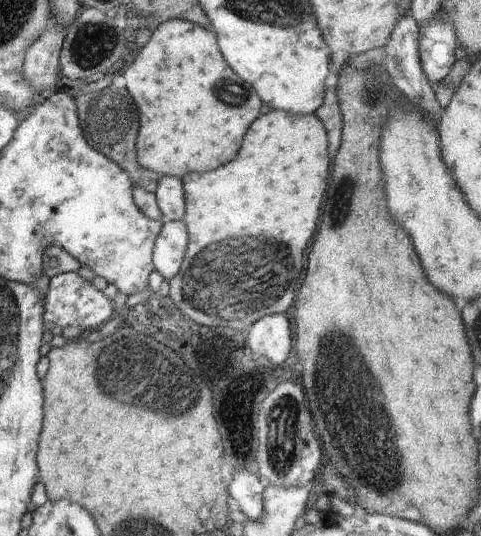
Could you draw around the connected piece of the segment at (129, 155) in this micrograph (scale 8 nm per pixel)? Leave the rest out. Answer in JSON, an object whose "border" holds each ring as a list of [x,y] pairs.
{"border":[[[111,84],[103,91],[79,92],[75,95],[74,101],[79,113],[79,125],[89,147],[117,163],[139,189],[155,194],[160,176],[137,163],[135,143],[140,127],[140,112],[127,89],[117,89]]]}

